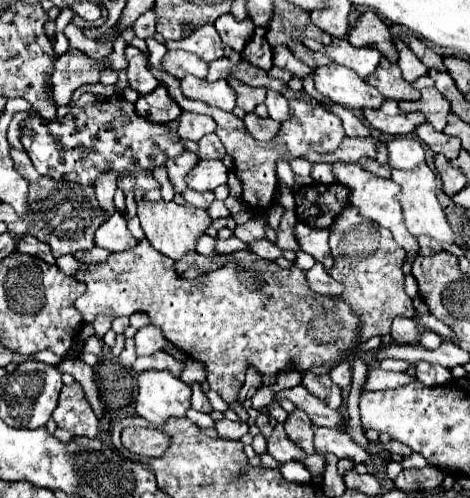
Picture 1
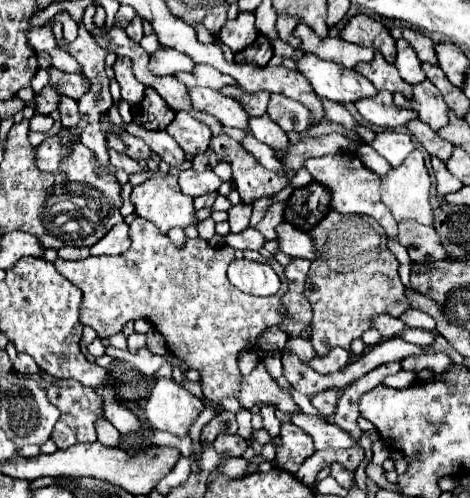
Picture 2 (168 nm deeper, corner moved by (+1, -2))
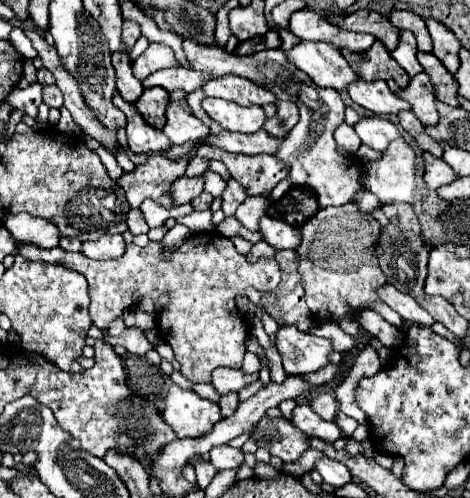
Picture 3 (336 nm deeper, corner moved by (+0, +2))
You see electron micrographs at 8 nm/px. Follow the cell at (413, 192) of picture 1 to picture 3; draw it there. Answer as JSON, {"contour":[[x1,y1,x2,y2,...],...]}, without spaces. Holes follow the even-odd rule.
{"contour":[[403,138,393,140,379,160,365,164,363,186,373,192,381,204,413,202,417,154]]}

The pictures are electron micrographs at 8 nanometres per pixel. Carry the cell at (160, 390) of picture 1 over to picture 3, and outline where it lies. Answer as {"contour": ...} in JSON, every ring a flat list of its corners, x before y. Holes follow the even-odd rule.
{"contour":[[171,386,165,396,163,418,169,426,173,426,179,438,199,438,211,432,213,424,217,424,223,416,217,402,201,398,191,390]]}

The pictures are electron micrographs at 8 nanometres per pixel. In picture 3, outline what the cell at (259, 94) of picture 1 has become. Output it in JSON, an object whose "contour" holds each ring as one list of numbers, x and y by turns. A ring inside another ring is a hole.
{"contour":[[223,76,223,78,213,78,205,86,205,96,211,98,223,98,241,106,253,106,253,104,269,104,275,100,275,94,269,92,267,88,239,76]]}

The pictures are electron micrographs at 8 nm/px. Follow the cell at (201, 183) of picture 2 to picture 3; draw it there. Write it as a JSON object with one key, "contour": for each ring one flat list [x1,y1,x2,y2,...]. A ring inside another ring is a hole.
{"contour":[[181,176,179,180,175,180,175,184,171,186,171,200,175,200,175,206,181,204,189,204,193,198,197,198,203,192,203,176,195,176,195,178,187,178]]}

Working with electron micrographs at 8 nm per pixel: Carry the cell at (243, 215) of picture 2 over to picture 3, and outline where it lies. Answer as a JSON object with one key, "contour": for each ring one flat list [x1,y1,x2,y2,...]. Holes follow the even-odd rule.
{"contour":[[229,178,229,180,227,180,227,186,225,186,223,194,221,194,221,210,225,212,225,216,233,216,235,210,237,210,237,206,239,206,245,198,247,198,247,194,245,194,243,186,241,186,239,182,235,182,235,180]]}

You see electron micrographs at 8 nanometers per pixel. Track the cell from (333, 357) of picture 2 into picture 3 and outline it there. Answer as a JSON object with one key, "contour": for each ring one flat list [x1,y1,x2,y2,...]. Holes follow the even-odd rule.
{"contour":[[279,326,275,344,283,358,283,368,287,374,315,372,329,364,327,356,333,352,329,340,299,332,295,326]]}

